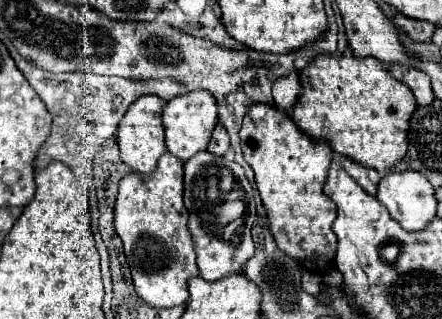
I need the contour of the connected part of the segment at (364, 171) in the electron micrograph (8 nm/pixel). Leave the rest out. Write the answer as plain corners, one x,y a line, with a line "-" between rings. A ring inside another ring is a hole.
342,158
342,166
344,170
368,192
368,194
376,194
378,190
378,182
380,182
380,174
376,170
370,170
370,168
364,168
360,166
358,162
350,160
350,158

